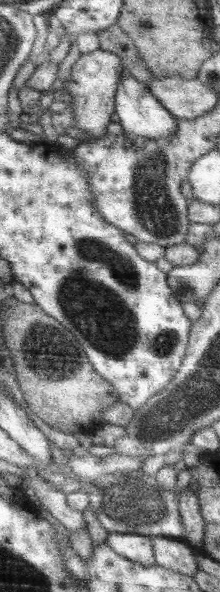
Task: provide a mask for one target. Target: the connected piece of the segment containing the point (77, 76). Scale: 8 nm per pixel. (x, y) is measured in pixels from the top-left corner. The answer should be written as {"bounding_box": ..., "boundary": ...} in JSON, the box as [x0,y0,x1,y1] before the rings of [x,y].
{"bounding_box":[63,49,127,143],"boundary":[[[95,49],[89,53],[81,53],[69,70],[69,75],[63,80],[63,86],[71,101],[68,102],[73,112],[73,126],[83,132],[79,143],[94,142],[106,136],[105,127],[109,124],[110,117],[114,114],[115,89],[121,73],[127,71],[121,58],[117,54]]]}

